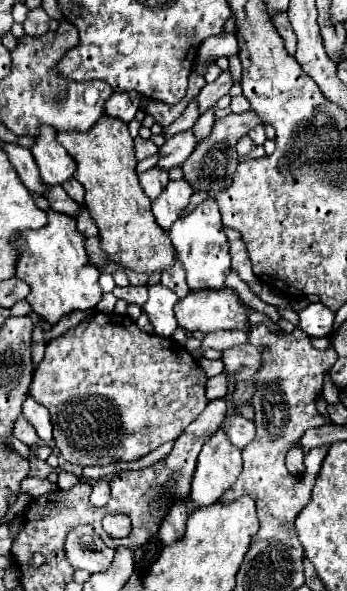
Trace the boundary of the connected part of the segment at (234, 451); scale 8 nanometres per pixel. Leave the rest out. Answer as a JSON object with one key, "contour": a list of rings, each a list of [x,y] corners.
{"contour":[[[222,428],[204,444],[192,478],[190,502],[198,508],[210,506],[232,488],[242,472],[242,456],[236,446],[230,444]]]}

